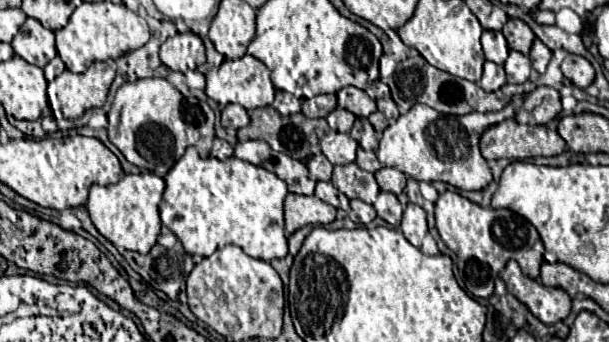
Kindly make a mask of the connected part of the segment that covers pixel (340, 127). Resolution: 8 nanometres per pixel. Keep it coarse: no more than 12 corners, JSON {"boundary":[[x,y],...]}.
{"boundary":[[335,109],[327,117],[331,131],[349,133],[355,115]]}

